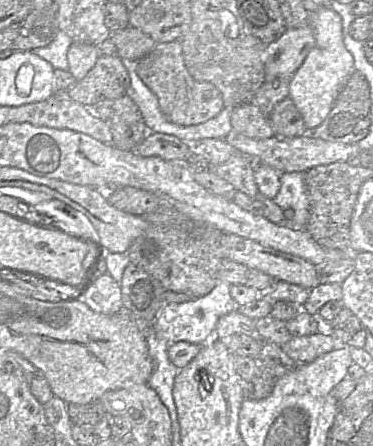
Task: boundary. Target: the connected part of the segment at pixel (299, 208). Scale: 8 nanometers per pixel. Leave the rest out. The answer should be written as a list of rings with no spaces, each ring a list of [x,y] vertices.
[[[305,172],[280,173],[280,190],[274,202],[282,209],[294,210],[297,225],[295,230],[305,229],[309,218],[309,199],[305,188]]]

